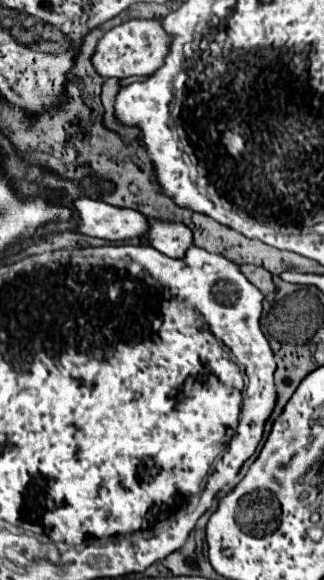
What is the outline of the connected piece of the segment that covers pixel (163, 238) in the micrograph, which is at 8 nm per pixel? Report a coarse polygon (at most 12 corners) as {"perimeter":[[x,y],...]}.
{"perimeter":[[151,219],[147,237],[157,251],[173,259],[193,245],[183,223]]}

